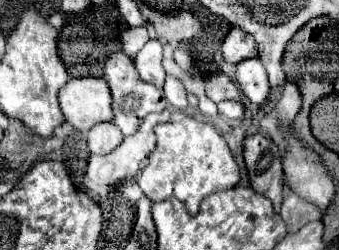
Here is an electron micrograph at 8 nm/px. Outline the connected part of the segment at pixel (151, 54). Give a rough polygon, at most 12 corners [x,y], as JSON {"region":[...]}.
{"region":[[149,40],[133,58],[149,84],[163,86],[161,42]]}

